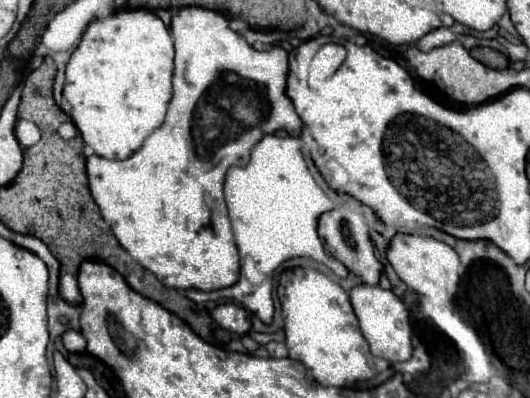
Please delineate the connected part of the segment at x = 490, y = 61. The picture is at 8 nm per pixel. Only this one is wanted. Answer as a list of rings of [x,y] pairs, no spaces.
[[[472,48],[470,54],[472,54],[472,58],[476,58],[478,62],[482,62],[482,64],[488,66],[488,68],[504,70],[504,68],[510,66],[510,60],[508,60],[504,54],[492,50],[492,48]]]

